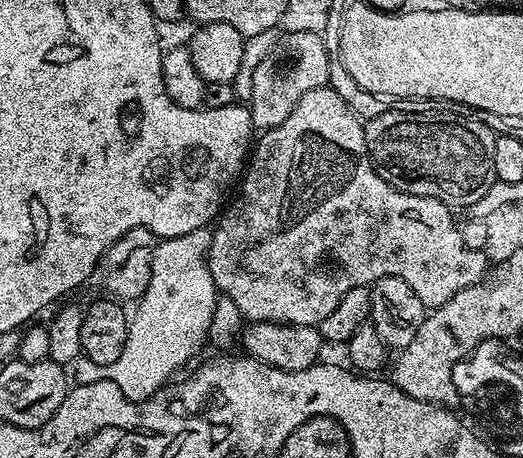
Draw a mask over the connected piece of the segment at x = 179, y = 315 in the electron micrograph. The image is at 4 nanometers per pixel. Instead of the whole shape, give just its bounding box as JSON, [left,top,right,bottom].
[109,228,217,402]

